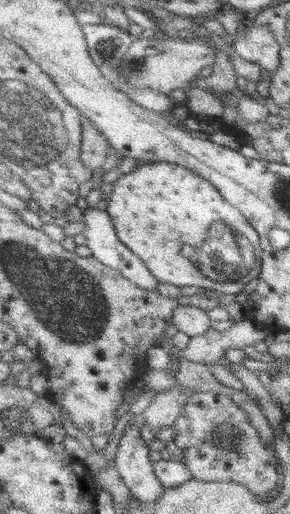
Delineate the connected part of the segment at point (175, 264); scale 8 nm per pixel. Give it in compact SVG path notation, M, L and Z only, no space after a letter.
M165 161L147 162L145 165L135 169L131 173L123 174L114 184L114 190L112 197L110 198L107 206L109 214L115 221L118 235L121 240L129 246L135 254L138 254L152 270L152 273L162 283L174 284L178 287L183 286L197 286L199 288L210 289L221 294L241 294L244 288L247 288L247 283L260 276L263 272L263 237L260 232L251 224L248 216L245 216L240 208L237 208L234 204L223 196L223 193L213 184L213 182L207 180L206 177L200 176L198 173L193 172L190 168L184 167L180 164L168 163Z

